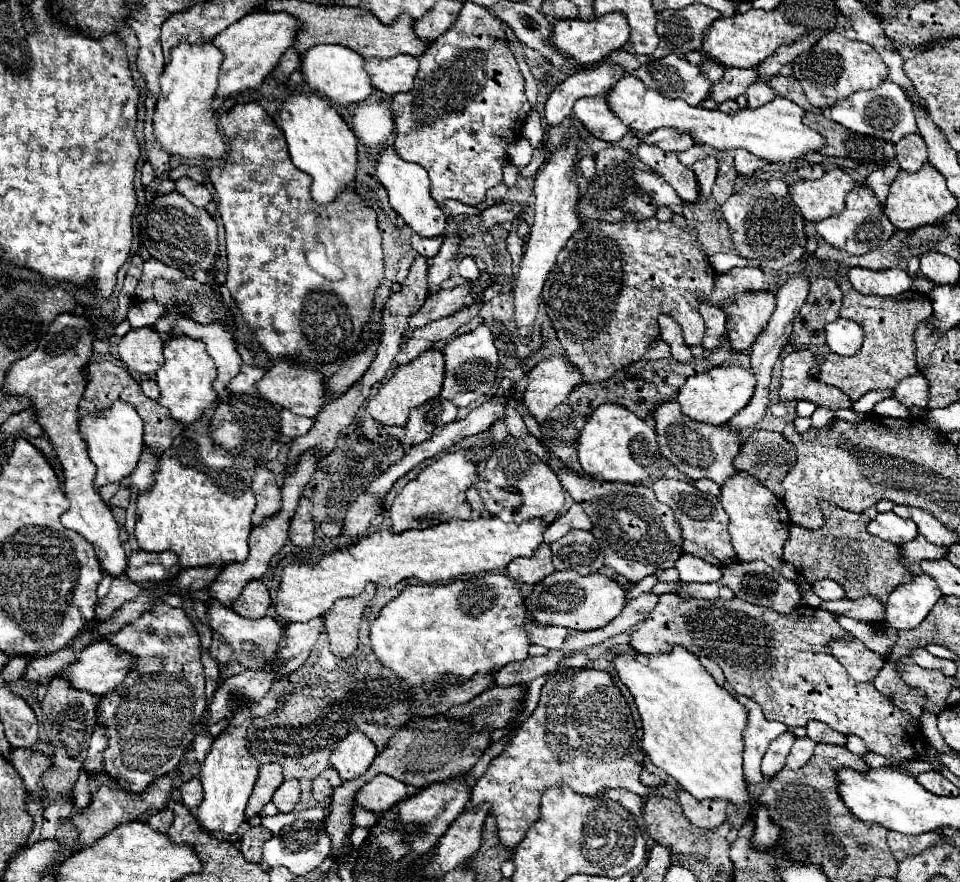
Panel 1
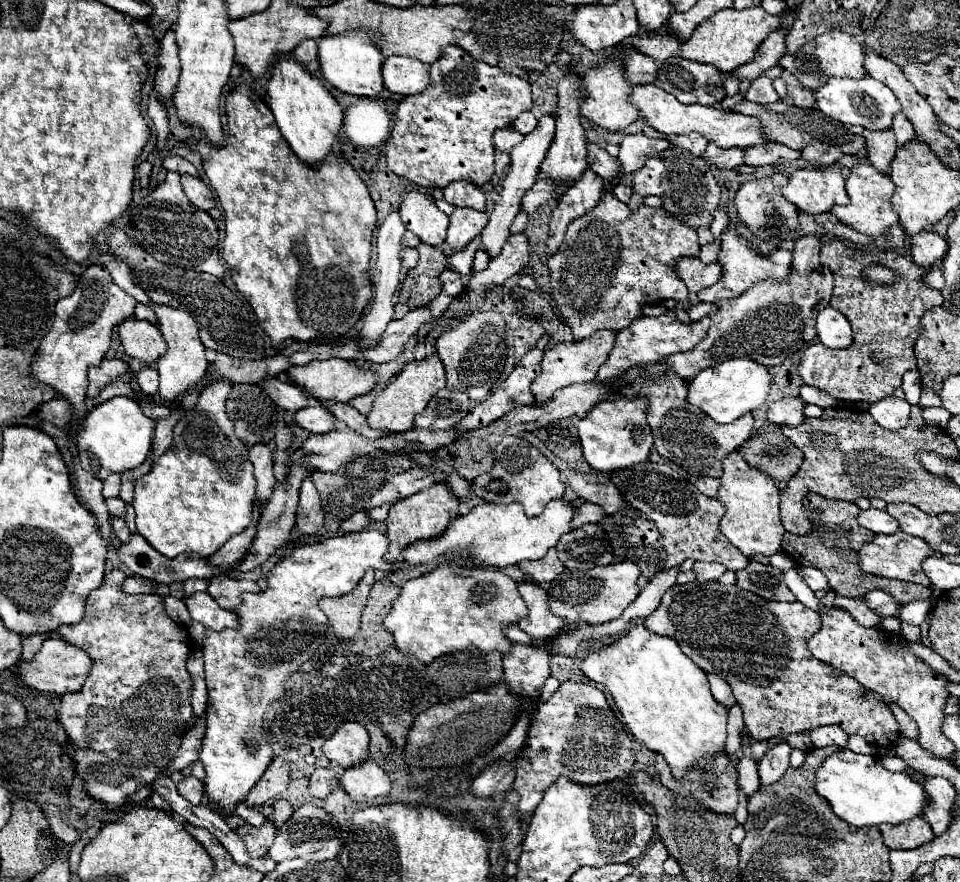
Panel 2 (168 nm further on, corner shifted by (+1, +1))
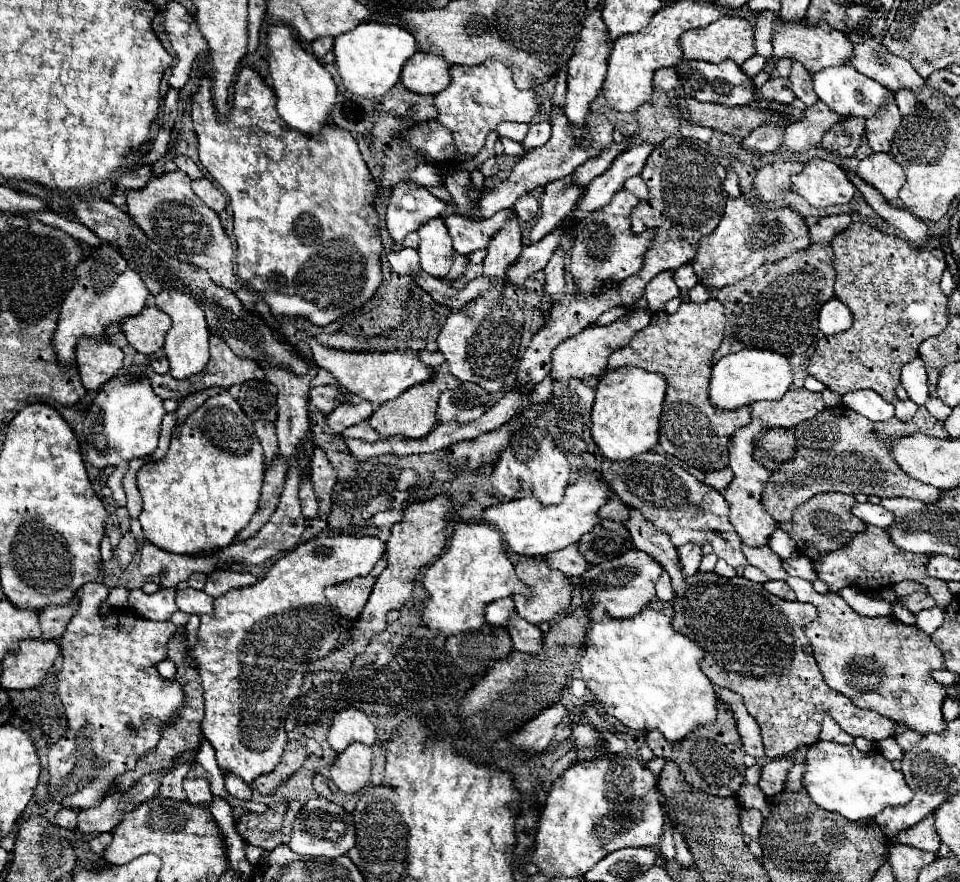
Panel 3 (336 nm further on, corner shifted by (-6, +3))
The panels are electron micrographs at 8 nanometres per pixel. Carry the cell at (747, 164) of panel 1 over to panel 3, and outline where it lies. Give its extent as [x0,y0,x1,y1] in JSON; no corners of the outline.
[780,101,842,153]

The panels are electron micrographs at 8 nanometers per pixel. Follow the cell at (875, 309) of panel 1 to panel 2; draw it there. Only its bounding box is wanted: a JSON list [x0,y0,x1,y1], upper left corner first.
[797,237,943,403]

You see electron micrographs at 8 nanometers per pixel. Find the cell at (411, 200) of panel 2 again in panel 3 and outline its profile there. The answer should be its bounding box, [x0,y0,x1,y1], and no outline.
[418,217,452,279]

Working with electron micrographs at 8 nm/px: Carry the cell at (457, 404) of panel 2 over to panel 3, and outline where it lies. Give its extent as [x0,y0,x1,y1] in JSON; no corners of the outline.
[438,383,492,423]

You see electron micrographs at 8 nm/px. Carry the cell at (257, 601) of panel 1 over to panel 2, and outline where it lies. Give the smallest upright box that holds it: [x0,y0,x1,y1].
[207,575,259,609]

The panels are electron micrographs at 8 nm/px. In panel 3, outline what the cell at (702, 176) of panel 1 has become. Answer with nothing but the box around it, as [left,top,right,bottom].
[740,123,784,153]

